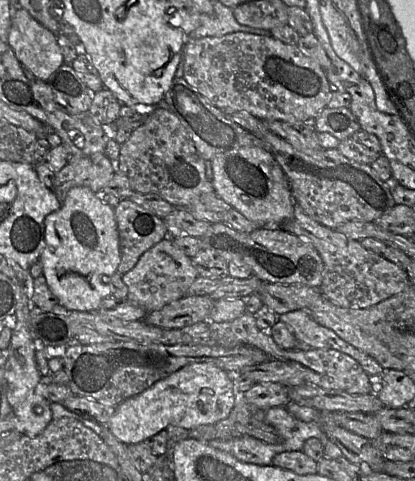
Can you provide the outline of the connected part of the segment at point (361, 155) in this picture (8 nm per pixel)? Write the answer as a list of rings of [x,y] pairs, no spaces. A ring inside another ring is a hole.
[[[359,130],[340,141],[337,150],[350,160],[368,165],[382,155],[379,139],[363,130]]]

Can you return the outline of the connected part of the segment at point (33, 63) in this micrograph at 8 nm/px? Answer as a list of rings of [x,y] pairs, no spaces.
[[[22,7],[15,8],[12,13],[6,41],[21,65],[42,81],[47,81],[64,64],[56,35]]]

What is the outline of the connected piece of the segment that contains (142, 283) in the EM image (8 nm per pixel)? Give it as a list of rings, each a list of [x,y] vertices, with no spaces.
[[[169,237],[146,251],[135,267],[125,273],[122,279],[128,287],[127,300],[149,313],[161,310],[169,303],[183,298],[198,276],[191,258],[177,248]]]

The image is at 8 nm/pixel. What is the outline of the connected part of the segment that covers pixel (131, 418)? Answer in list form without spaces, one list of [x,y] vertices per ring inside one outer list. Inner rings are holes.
[[[211,363],[186,365],[142,393],[122,401],[106,427],[123,444],[141,443],[169,425],[187,430],[227,418],[236,403],[233,377]]]

